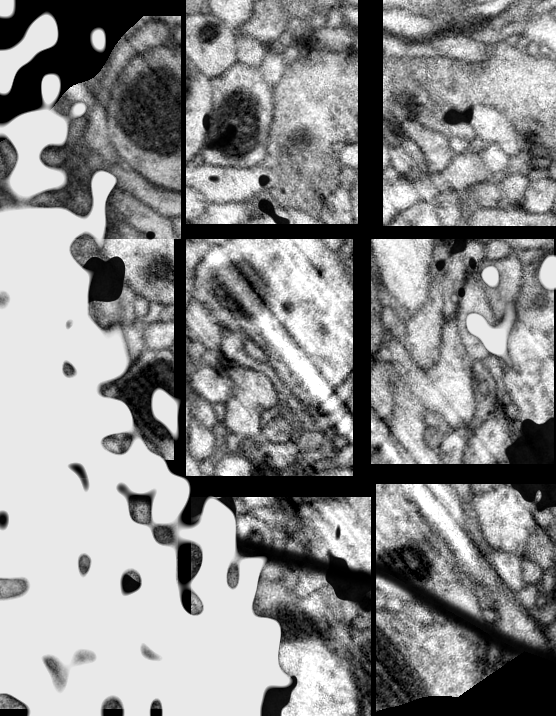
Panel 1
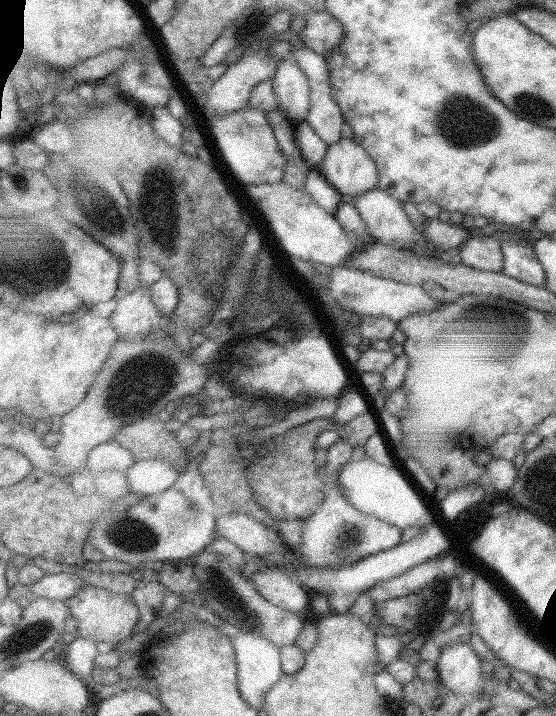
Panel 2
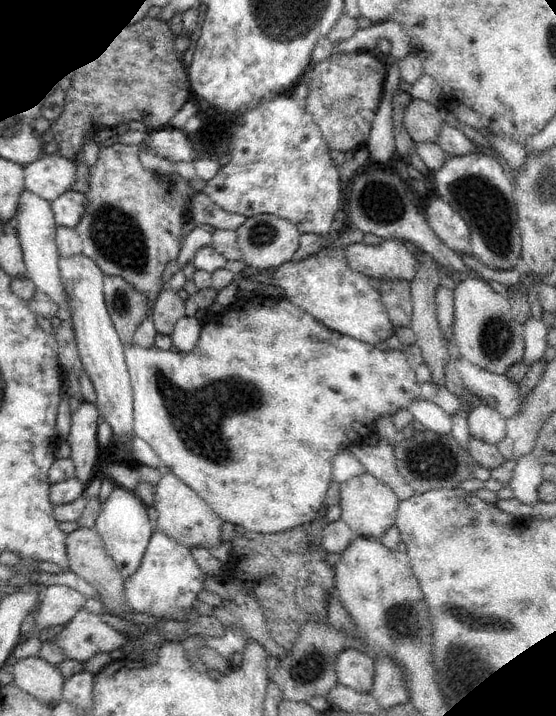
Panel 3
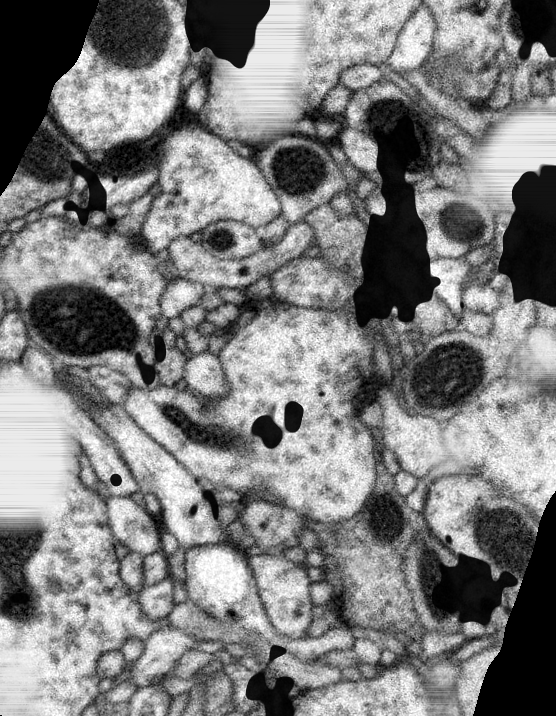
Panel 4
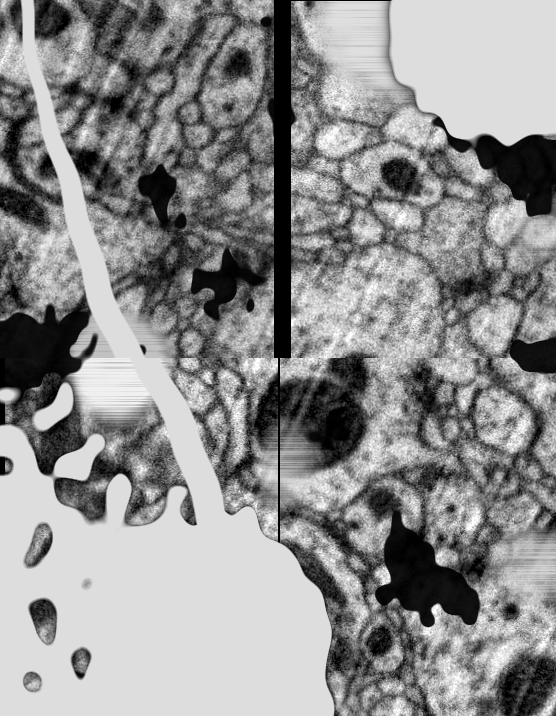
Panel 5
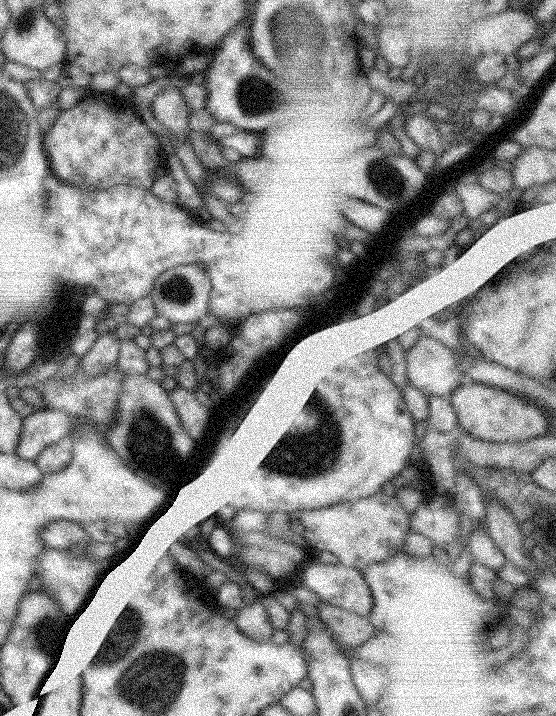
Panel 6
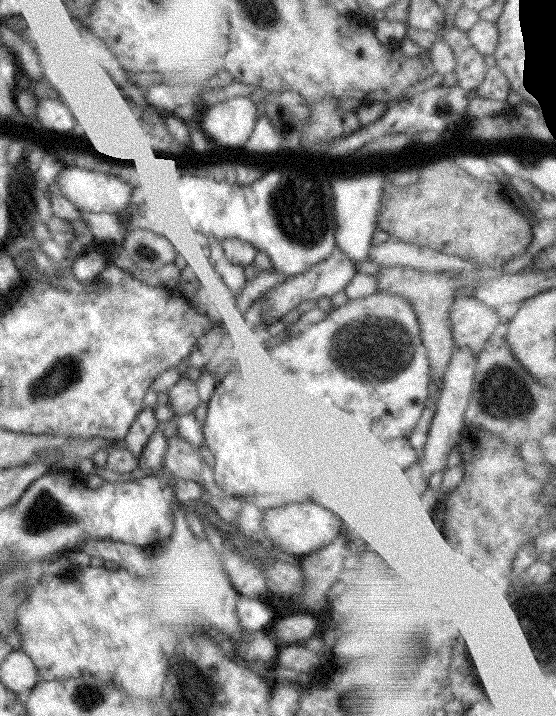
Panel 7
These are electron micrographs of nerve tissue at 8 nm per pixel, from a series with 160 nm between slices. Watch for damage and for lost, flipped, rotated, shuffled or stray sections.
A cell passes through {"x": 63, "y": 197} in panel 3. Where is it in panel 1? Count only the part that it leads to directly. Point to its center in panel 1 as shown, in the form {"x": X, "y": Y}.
{"x": 506, "y": 512}

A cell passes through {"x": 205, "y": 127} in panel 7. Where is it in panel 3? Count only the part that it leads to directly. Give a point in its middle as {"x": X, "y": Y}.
{"x": 448, "y": 226}

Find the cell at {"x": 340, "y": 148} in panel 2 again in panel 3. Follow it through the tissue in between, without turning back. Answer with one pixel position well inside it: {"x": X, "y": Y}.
{"x": 83, "y": 440}

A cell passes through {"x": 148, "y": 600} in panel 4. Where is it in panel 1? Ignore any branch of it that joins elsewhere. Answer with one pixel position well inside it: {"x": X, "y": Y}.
{"x": 540, "y": 196}

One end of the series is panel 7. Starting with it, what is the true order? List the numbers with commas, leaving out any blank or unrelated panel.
7, 1, 2, 4, 3, 6, 5

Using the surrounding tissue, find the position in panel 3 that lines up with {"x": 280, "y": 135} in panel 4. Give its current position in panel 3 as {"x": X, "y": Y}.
{"x": 373, "y": 153}

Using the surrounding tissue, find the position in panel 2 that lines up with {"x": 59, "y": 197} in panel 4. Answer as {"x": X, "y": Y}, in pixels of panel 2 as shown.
{"x": 536, "y": 442}

